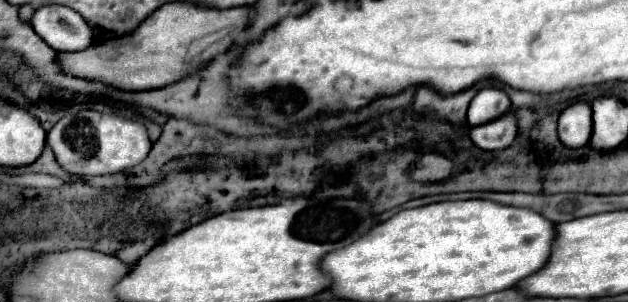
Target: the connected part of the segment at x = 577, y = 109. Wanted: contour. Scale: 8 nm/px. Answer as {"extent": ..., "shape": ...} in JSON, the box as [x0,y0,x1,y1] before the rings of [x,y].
{"extent":[558,101,592,147],"shape":[[[586,101],[574,103],[562,111],[558,119],[558,137],[568,147],[582,147],[588,143],[592,131],[592,109]]]}

